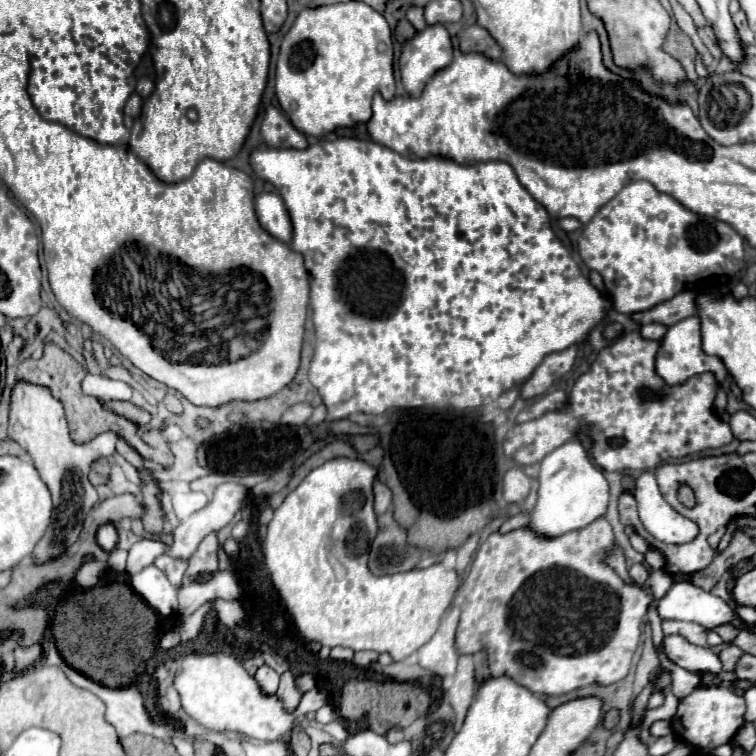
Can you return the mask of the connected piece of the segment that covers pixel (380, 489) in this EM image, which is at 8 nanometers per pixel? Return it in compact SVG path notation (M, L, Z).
M374 480L374 510L376 514L384 514L390 508L392 494L386 486L382 486L378 480Z

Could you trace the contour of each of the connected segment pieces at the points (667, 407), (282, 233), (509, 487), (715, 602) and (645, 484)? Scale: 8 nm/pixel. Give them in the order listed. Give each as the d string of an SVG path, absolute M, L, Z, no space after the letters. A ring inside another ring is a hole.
M630 332L630 334L618 338L614 344L608 344L606 348L602 348L598 358L594 360L592 368L576 380L570 400L566 402L566 406L562 410L546 412L540 418L528 420L524 424L516 424L512 430L508 430L506 440L504 440L506 456L516 460L518 464L540 462L548 452L552 452L560 444L572 440L578 424L582 424L588 430L588 434L594 442L594 448L592 448L594 460L608 472L626 470L626 468L632 468L632 470L656 468L664 458L662 448L656 446L656 442L664 440L660 436L692 436L692 452L702 452L706 448L720 448L720 446L730 444L734 440L730 426L726 422L722 422L712 410L712 402L716 396L714 376L710 372L698 374L698 376L692 376L686 384L668 388L654 372L654 358L656 358L658 346L660 346L660 342L644 340L638 332ZM642 388L650 388L652 392L658 392L662 396L662 400L646 400L646 402L640 400Z
M260 192L254 198L256 216L262 228L282 242L292 240L292 224L284 208L284 200L276 192Z
M510 468L504 476L506 502L522 502L530 492L530 478L520 468Z
M674 582L668 594L658 600L658 614L662 620L686 620L696 622L702 628L714 628L720 624L734 624L736 628L746 626L734 618L734 610L728 602L692 582Z
M644 472L636 480L634 496L638 500L638 512L644 528L660 542L690 542L698 534L698 526L678 514L660 494L658 482L652 472Z

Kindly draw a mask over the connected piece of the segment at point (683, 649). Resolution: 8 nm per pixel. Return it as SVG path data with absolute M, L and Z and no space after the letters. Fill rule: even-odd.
M666 636L664 650L668 652L670 660L690 672L712 672L718 674L722 670L722 660L710 648L694 646L680 636Z

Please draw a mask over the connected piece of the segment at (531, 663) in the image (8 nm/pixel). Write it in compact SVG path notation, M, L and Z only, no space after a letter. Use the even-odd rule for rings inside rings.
M598 518L558 538L540 536L528 526L506 534L492 532L478 548L462 584L464 602L460 606L462 614L456 630L456 650L460 654L484 650L492 676L508 674L530 692L544 696L562 696L594 682L620 682L628 674L640 640L640 624L654 598L646 590L626 584L616 570L606 564L604 558L614 548L614 530L606 518Z

